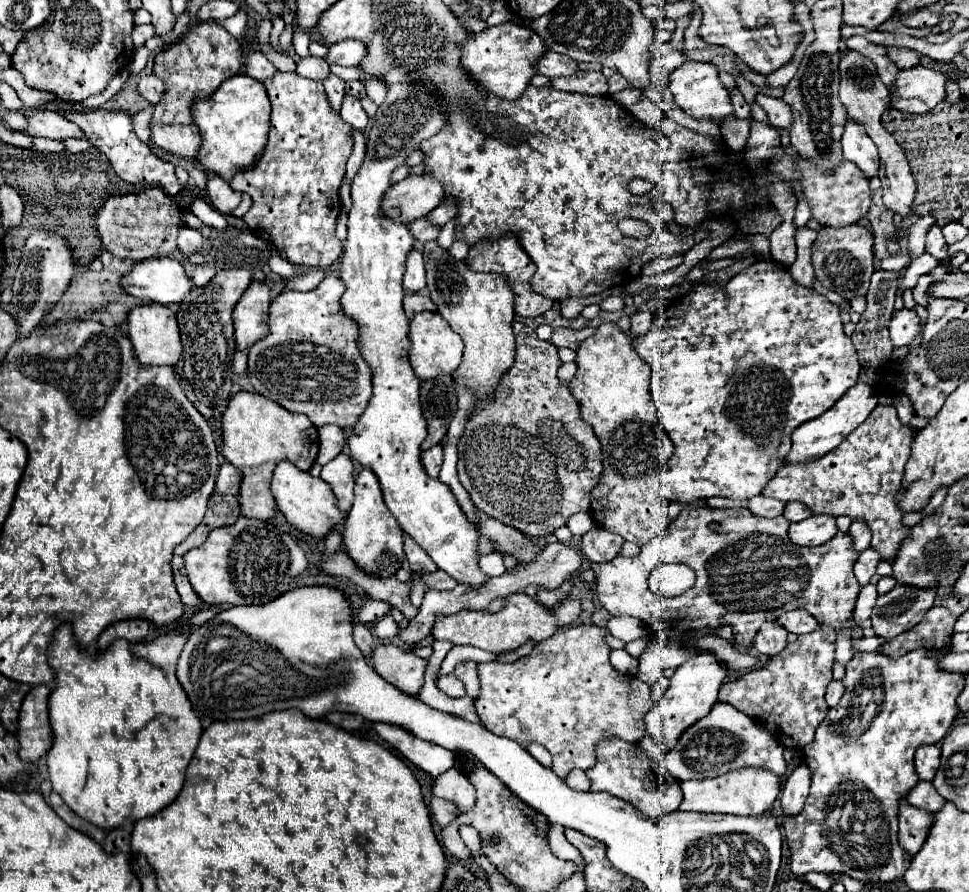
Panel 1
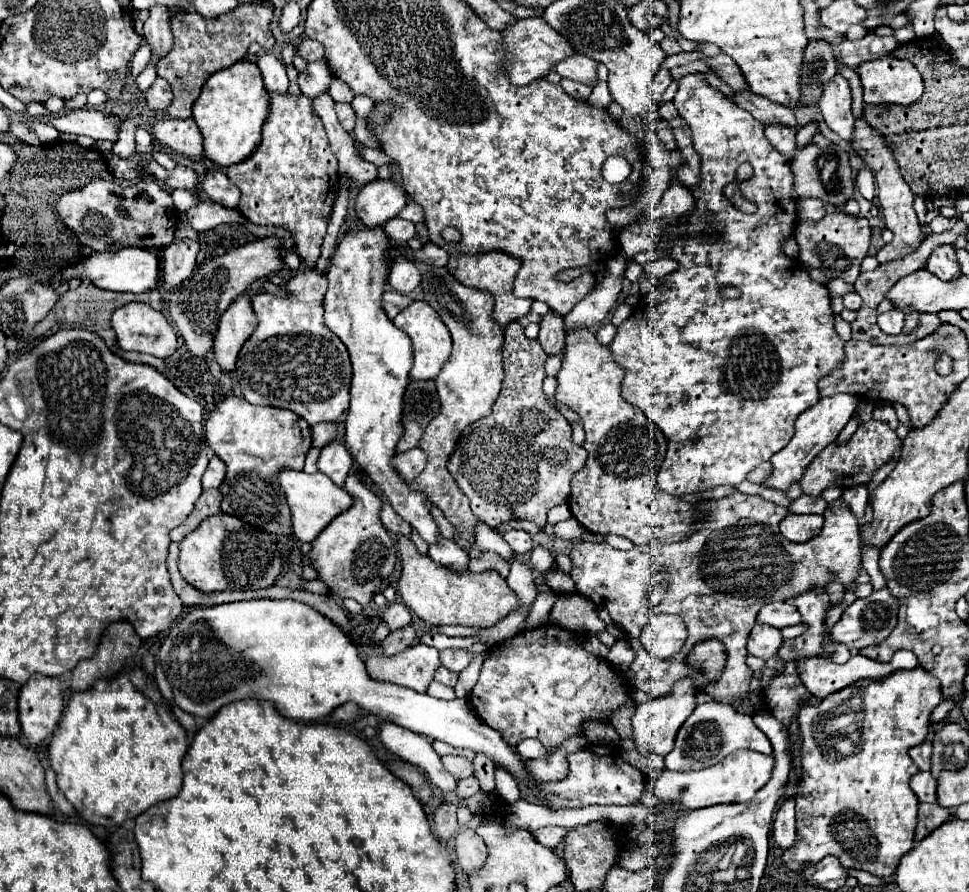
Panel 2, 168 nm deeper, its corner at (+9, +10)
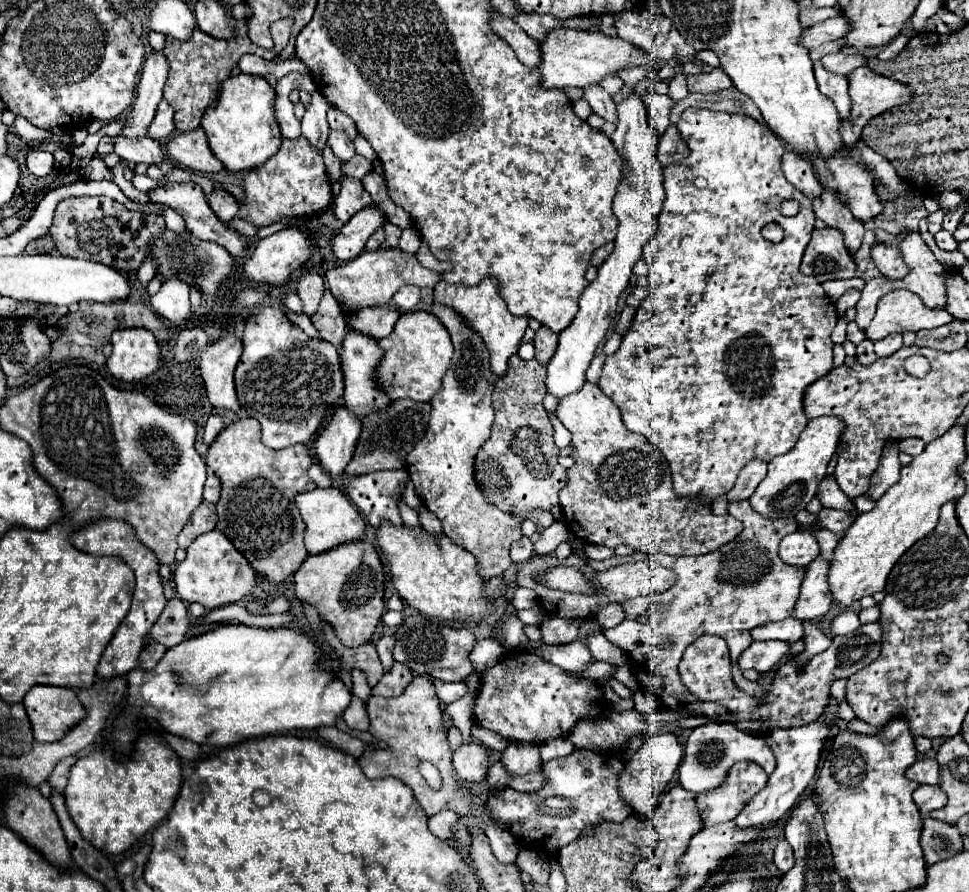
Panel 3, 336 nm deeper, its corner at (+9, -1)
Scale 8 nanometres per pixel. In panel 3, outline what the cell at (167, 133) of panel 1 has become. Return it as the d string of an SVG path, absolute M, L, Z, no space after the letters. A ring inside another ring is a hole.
M202 128L174 134L166 144L166 154L170 160L194 172L214 174L214 172L224 170L224 164L212 154L208 146L208 138Z

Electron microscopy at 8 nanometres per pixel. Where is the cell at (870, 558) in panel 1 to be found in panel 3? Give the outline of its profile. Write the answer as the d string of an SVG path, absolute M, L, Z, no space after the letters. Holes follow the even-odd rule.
M854 610L840 612L832 622L830 622L830 634L832 636L851 634L860 626L858 614Z

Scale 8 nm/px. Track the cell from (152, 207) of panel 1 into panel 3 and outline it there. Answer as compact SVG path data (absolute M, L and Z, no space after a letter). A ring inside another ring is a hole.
M80 196L58 202L50 236L62 256L100 262L118 272L134 272L148 254L148 242L162 236L166 230L164 218L146 212L128 210L124 204L106 196Z

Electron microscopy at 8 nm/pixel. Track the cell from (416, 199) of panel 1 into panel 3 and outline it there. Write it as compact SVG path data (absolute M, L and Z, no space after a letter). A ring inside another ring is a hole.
M376 206L360 210L354 214L334 236L332 236L332 252L338 260L348 262L364 252L366 238L378 228L384 226L386 218L378 212Z

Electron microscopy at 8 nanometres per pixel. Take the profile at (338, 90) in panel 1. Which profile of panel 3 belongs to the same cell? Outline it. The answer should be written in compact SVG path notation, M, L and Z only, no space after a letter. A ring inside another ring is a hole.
M340 178L340 194L334 200L334 216L342 222L346 222L350 216L354 216L356 212L368 208L372 204L370 194L362 188L360 180L356 178Z

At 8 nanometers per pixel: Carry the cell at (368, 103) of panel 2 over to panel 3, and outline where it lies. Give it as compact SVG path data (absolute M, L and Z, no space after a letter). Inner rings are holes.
M358 134L358 138L356 138L356 142L354 142L354 146L356 146L356 154L360 154L362 158L366 158L366 160L370 160L372 164L376 162L376 152L372 150L372 146Z

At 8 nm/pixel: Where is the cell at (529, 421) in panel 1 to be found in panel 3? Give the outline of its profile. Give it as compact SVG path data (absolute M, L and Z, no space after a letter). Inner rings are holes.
M518 356L510 358L508 374L496 380L492 392L492 402L496 404L496 424L492 426L492 436L482 446L476 458L476 478L488 500L500 510L506 510L508 514L518 514L520 518L524 518L526 512L532 508L550 510L552 506L556 506L558 492L566 484L566 470L558 464L558 448L552 438L554 428L550 424L548 414L542 408L542 398L546 396L544 378L546 378L546 368L540 366L536 360L524 362Z

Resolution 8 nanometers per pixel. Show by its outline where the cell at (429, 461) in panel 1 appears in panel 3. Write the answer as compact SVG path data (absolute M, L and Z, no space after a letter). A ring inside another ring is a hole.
M406 470L370 472L352 478L346 488L346 494L374 528L378 528L382 520L390 520L398 526L402 524L398 500L404 494L406 480Z

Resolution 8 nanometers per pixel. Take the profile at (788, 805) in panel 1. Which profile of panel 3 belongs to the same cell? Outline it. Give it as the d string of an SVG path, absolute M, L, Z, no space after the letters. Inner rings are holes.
M782 840L782 842L776 846L776 852L774 852L774 864L776 864L776 868L778 868L782 874L786 874L786 872L794 866L792 846L790 846L786 840Z

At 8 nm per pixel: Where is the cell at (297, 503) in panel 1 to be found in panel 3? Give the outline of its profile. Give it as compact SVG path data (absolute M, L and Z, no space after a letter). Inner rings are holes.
M316 488L312 492L302 492L296 496L296 504L306 522L304 544L310 554L322 554L344 542L356 542L364 538L366 522L358 514L356 506L352 506L352 502L338 488Z

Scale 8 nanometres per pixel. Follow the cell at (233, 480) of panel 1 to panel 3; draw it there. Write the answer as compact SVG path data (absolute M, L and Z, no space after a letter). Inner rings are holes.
M208 474L206 486L204 486L204 500L216 504L218 498L220 498L220 482L218 482L218 478L214 474Z

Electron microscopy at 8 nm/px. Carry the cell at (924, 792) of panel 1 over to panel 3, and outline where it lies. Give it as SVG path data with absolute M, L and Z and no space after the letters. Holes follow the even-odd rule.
M918 786L918 790L914 792L914 802L920 808L922 816L928 818L928 814L932 810L944 808L946 806L946 794L940 790L940 786Z

